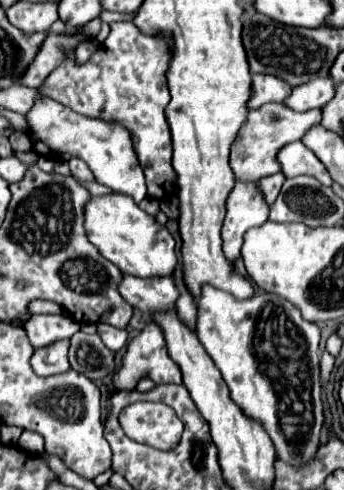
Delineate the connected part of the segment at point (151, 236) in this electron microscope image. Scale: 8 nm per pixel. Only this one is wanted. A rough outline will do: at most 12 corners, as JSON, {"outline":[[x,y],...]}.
{"outline":[[129,196],[91,198],[89,242],[123,274],[173,276],[175,240]]}

